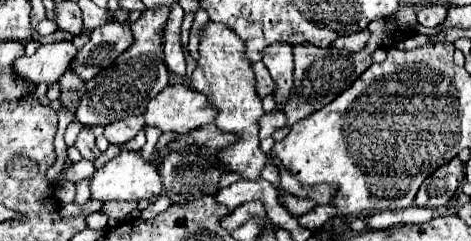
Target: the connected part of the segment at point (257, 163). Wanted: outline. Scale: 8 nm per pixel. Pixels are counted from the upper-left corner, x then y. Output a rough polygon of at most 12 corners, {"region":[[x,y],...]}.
{"region":[[222,22],[200,32],[194,90],[238,134],[218,160],[258,180],[262,100],[244,42]]}

